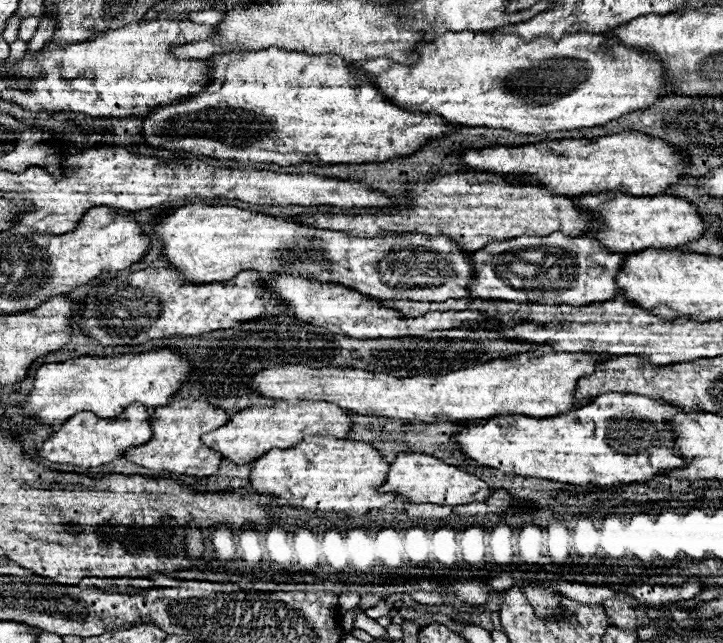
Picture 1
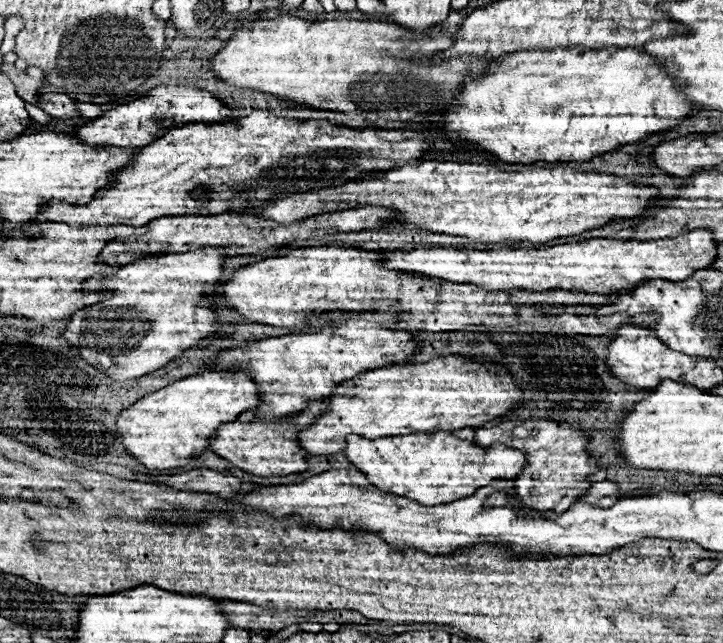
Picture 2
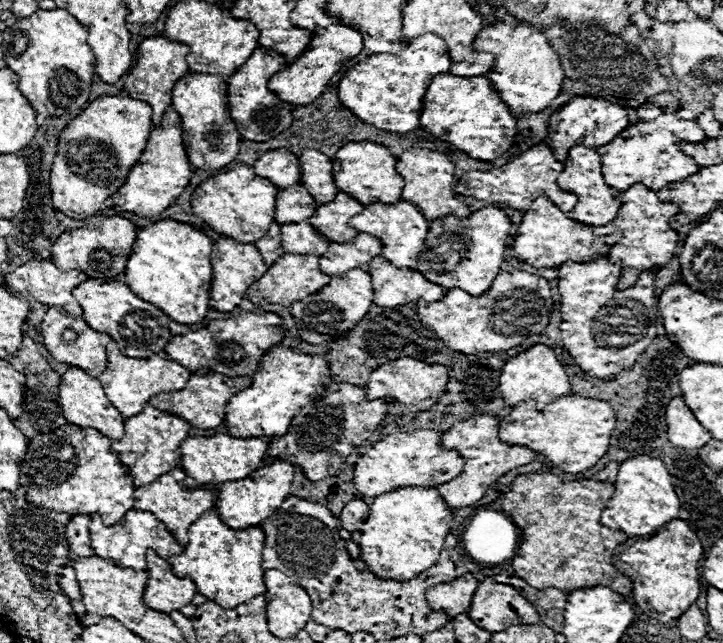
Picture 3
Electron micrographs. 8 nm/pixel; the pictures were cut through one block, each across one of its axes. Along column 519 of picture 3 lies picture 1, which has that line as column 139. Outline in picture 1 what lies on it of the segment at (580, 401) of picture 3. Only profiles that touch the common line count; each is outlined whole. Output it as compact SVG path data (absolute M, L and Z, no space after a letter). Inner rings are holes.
M132 402L116 418L98 418L92 412L78 412L76 416L68 418L64 424L58 426L58 430L38 450L38 454L42 458L46 458L50 462L58 462L58 464L96 468L96 466L104 466L112 460L116 460L118 456L122 456L122 452L126 448L146 444L150 438L152 438L150 414L146 412L146 406Z

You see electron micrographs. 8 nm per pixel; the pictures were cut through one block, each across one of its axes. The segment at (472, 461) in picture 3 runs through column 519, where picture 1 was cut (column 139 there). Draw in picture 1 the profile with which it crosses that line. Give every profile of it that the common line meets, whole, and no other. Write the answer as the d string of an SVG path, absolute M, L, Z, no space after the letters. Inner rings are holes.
M178 400L172 402L168 406L160 406L156 408L156 412L150 416L150 426L152 426L152 440L142 444L142 446L134 446L128 448L124 452L124 456L134 462L136 466L142 468L150 468L150 470L166 470L172 474L188 474L188 476L196 476L196 478L204 478L204 476L214 476L218 472L218 466L222 464L222 456L218 456L218 452L210 452L204 444L202 444L202 436L214 428L220 428L224 422L228 420L228 414L220 408L210 406L208 402L202 400Z

